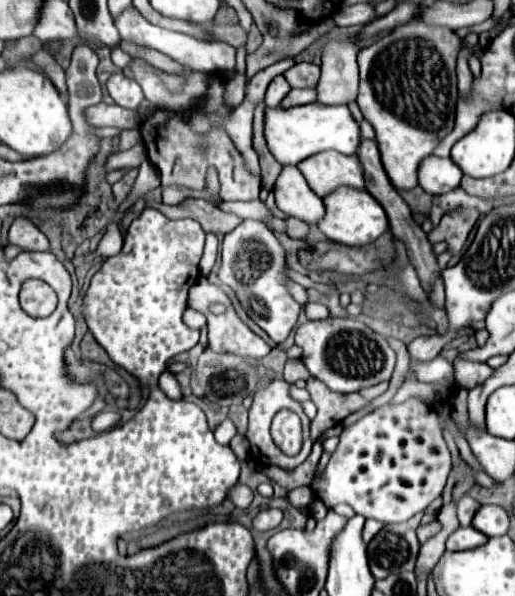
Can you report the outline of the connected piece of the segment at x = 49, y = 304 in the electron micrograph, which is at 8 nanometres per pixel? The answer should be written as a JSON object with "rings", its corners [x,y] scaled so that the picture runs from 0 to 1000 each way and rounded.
{"rings":[[[58,468],[43,478],[39,512],[62,532],[89,532],[109,518],[109,492],[85,471]]]}

